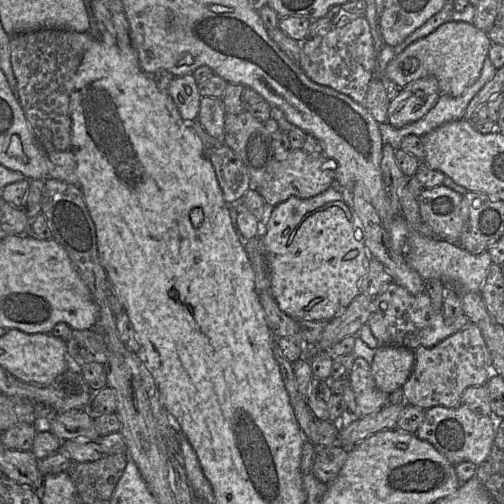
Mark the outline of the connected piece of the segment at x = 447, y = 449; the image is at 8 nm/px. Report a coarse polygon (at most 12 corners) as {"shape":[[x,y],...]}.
{"shape":[[465,404],[425,411],[416,436],[454,466],[489,456],[494,416]]}

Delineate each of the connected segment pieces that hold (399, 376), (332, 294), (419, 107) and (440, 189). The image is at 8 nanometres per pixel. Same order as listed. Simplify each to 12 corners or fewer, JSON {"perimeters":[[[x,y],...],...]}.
{"perimeters":[[[380,345],[371,363],[377,387],[390,395],[403,387],[414,350]],[[339,188],[274,206],[270,292],[330,321],[371,258]],[[433,76],[410,82],[390,100],[387,122],[419,120],[440,95]],[[442,184],[419,196],[437,238],[460,244],[461,194]]]}

